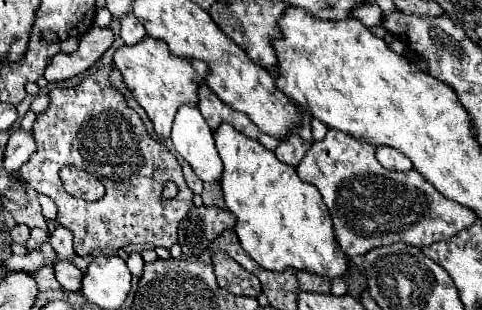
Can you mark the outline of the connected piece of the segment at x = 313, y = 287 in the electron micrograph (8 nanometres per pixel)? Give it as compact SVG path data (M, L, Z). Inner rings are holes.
M297 272L297 279L299 283L299 289L305 292L321 292L321 294L329 294L329 286L331 286L331 280L329 278L323 278L319 274L311 274L311 272Z

